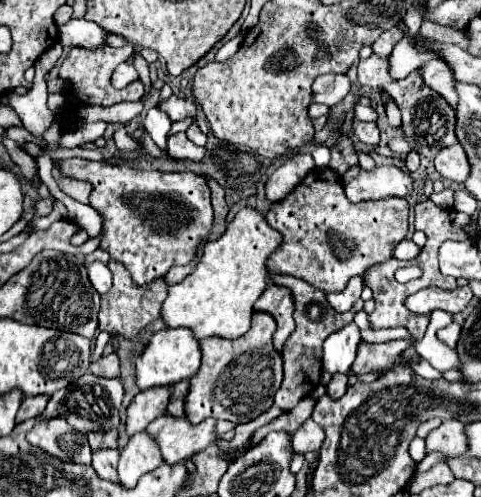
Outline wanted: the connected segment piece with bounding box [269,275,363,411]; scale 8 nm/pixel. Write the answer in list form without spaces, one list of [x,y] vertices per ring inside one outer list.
[[[269,275],[271,283],[279,285],[279,287],[285,287],[285,289],[291,289],[291,295],[293,295],[293,301],[295,301],[295,323],[297,323],[297,329],[289,335],[287,343],[285,343],[285,349],[283,349],[283,383],[279,387],[279,393],[275,393],[275,403],[279,407],[283,407],[285,411],[293,409],[309,391],[313,391],[319,381],[321,381],[321,345],[323,341],[343,329],[347,323],[353,321],[353,315],[355,311],[363,309],[363,301],[359,299],[351,311],[347,313],[337,313],[331,309],[331,305],[327,303],[325,295],[315,289],[313,285],[305,283],[303,279],[295,279],[291,275]]]

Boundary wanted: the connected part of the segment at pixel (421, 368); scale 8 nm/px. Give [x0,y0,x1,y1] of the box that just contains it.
[389,357,441,380]

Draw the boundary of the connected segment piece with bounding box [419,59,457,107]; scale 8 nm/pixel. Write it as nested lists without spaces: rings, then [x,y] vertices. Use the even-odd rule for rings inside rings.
[[[431,59],[419,67],[419,73],[423,77],[423,85],[427,85],[435,93],[439,93],[451,107],[457,105],[457,93],[453,89],[455,79],[445,61]]]

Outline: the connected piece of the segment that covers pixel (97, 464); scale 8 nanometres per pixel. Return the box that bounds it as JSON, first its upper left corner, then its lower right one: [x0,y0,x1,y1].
[91,449,119,481]

